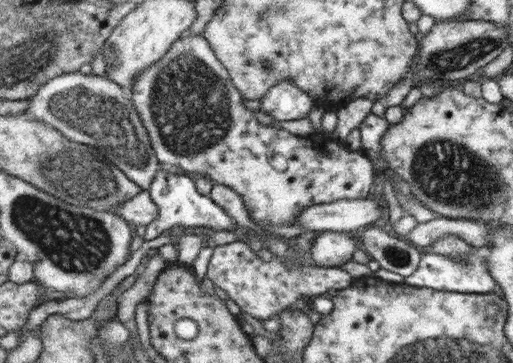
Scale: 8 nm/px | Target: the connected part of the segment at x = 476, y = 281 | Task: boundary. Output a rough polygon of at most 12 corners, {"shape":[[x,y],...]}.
{"shape":[[486,247],[467,260],[422,253],[402,283],[435,291],[491,294]]}

